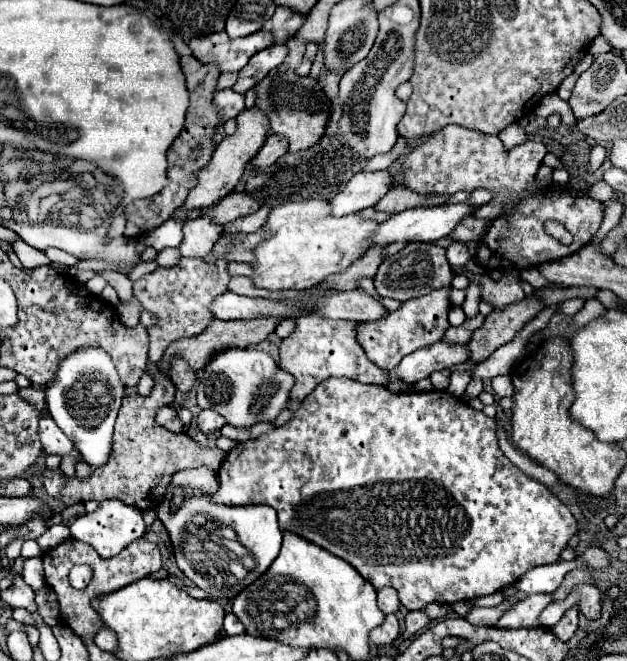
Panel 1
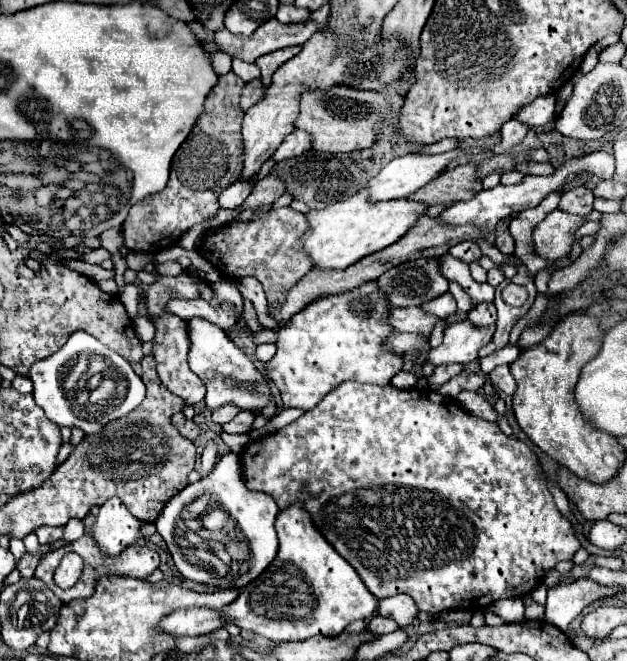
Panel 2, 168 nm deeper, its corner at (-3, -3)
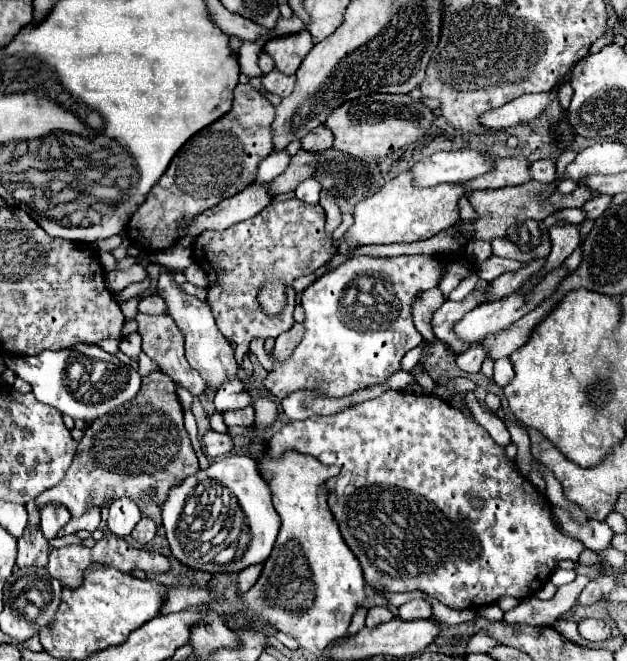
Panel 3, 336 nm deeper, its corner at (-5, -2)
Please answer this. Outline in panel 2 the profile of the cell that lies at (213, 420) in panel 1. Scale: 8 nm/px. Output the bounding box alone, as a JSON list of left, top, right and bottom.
[212,404,240,424]

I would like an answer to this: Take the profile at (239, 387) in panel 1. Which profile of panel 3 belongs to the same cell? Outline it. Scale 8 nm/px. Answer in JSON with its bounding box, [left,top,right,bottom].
[156,271,238,389]

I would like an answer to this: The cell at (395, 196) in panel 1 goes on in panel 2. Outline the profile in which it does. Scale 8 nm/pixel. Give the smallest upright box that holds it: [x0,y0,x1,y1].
[408,164,484,206]

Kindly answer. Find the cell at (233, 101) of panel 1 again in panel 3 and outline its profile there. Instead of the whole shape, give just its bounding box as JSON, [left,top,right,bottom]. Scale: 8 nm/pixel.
[262,71,294,97]

